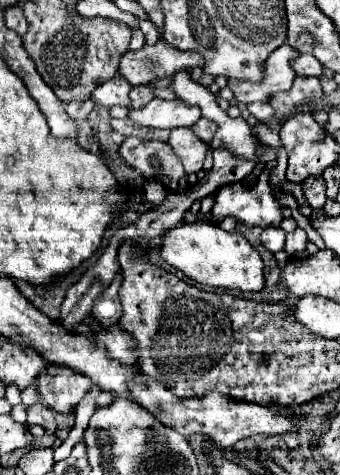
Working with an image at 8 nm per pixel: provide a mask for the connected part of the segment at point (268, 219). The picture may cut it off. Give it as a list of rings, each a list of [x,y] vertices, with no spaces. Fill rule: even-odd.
[[[276,159],[268,162],[260,174],[258,184],[252,190],[240,182],[218,188],[216,204],[212,208],[214,218],[220,222],[226,216],[236,216],[236,220],[248,226],[280,228],[280,222],[284,220],[282,206],[274,200],[269,186],[269,174],[276,165]]]

